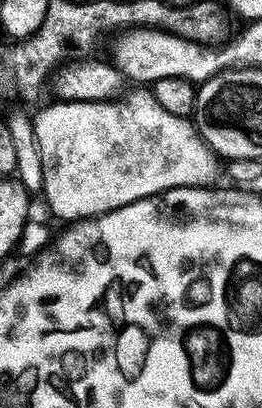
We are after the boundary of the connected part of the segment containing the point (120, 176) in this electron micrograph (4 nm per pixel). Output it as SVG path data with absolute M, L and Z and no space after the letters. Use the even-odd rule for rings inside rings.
M153 91L130 92L108 100L67 100L65 102L53 102L47 108L42 108L38 113L33 113L35 140L38 143L40 162L43 164L43 184L41 195L50 207L51 217L58 216L62 222L86 220L90 216L102 216L106 212L116 210L120 206L128 206L137 200L143 200L149 196L160 196L173 188L204 188L215 183L218 176L219 157L206 145L204 138L198 133L197 127L187 117L168 114L160 102L156 102Z

